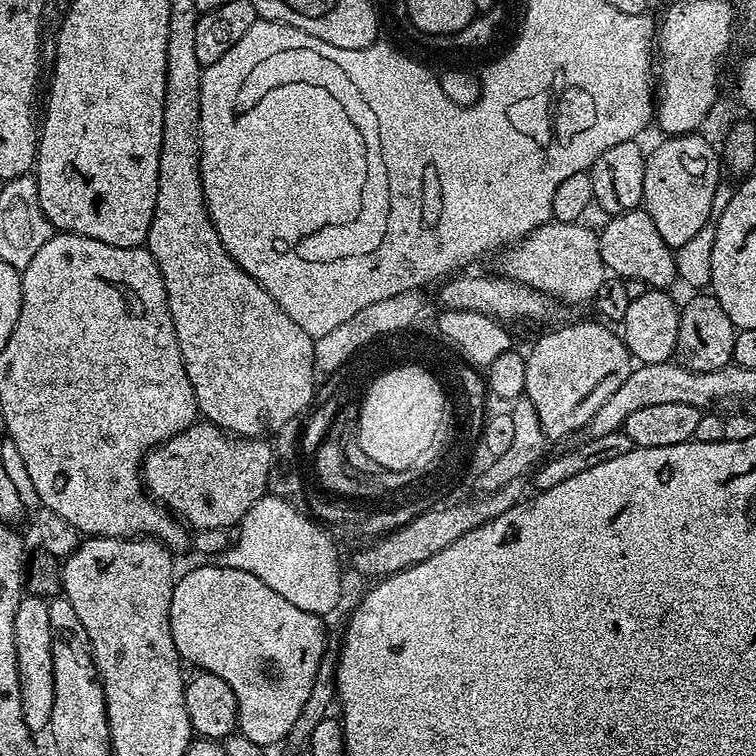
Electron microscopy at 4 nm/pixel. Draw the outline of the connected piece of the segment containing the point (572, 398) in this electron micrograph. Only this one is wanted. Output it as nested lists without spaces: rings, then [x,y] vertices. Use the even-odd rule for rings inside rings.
[[[584,320],[581,322],[581,324],[568,324],[565,326],[565,328],[556,328],[553,327],[551,330],[553,332],[548,332],[545,334],[545,336],[540,336],[536,340],[536,345],[533,346],[532,349],[529,350],[529,352],[526,352],[526,386],[524,387],[524,395],[528,397],[528,400],[530,402],[534,402],[534,410],[538,410],[538,422],[542,422],[542,430],[544,431],[545,435],[548,436],[549,441],[552,442],[559,442],[564,439],[566,436],[570,436],[576,433],[579,433],[580,429],[584,428],[586,426],[586,422],[590,422],[590,418],[594,418],[594,413],[598,410],[598,406],[602,406],[602,402],[606,402],[606,398],[610,398],[610,394],[614,394],[614,390],[618,390],[618,386],[622,386],[622,382],[626,382],[626,378],[631,374],[633,367],[634,367],[634,361],[632,359],[631,354],[628,353],[628,348],[626,345],[624,345],[623,339],[619,335],[616,336],[614,333],[611,332],[613,330],[607,323],[604,322],[597,322],[598,324],[595,324],[592,320]]]

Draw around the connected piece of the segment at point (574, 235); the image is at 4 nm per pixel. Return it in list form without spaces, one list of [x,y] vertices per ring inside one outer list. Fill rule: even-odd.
[[[549,222],[538,226],[515,244],[508,245],[499,253],[498,259],[503,275],[517,280],[534,290],[544,292],[556,302],[565,300],[568,304],[586,305],[602,286],[606,269],[600,253],[600,237],[593,228],[577,222],[557,224]]]

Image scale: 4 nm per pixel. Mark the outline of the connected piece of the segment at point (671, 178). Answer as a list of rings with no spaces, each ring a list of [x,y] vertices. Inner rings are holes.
[[[701,134],[669,136],[644,161],[644,199],[642,207],[654,218],[658,234],[672,249],[678,249],[711,221],[715,191],[722,183],[722,156]]]

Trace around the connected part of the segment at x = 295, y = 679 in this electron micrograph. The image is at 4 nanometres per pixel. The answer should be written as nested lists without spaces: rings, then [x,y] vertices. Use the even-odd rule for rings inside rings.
[[[204,562],[201,568],[192,568],[185,576],[181,575],[172,585],[172,601],[170,602],[170,630],[174,634],[174,646],[178,650],[181,661],[193,664],[193,669],[210,674],[218,674],[230,690],[234,690],[236,699],[236,719],[239,735],[244,735],[252,744],[276,744],[287,741],[294,722],[298,722],[298,714],[302,714],[302,706],[306,706],[306,698],[310,698],[310,690],[314,686],[314,678],[318,674],[318,666],[324,657],[326,639],[324,640],[325,621],[319,616],[310,614],[306,610],[298,610],[282,594],[274,594],[266,582],[254,578],[254,574],[246,574],[246,570],[226,568],[216,562]]]

